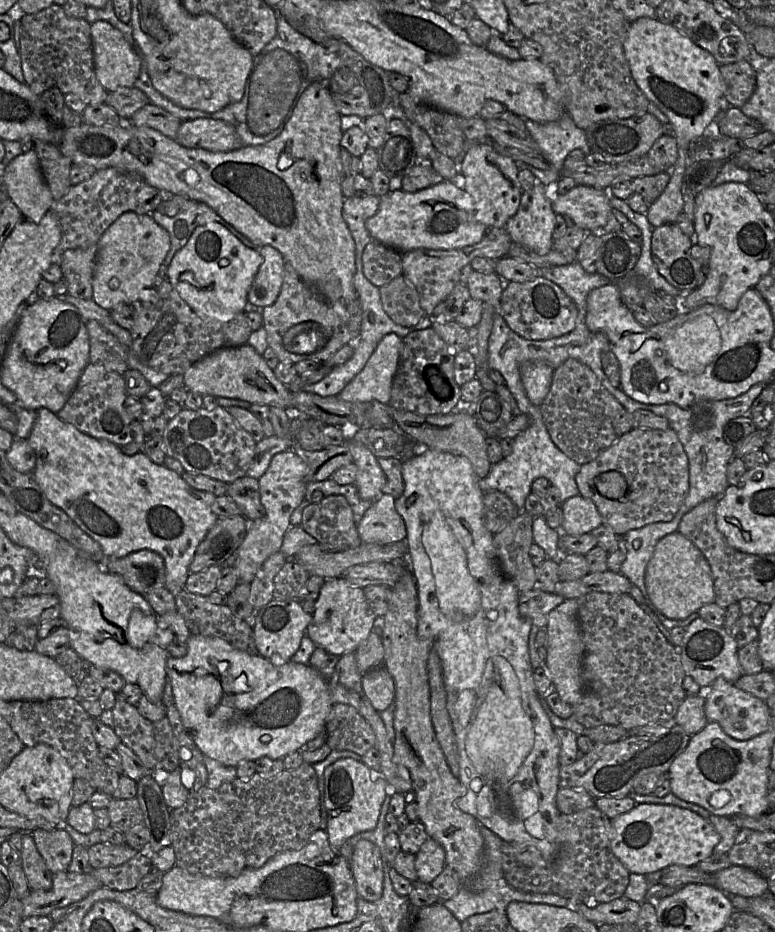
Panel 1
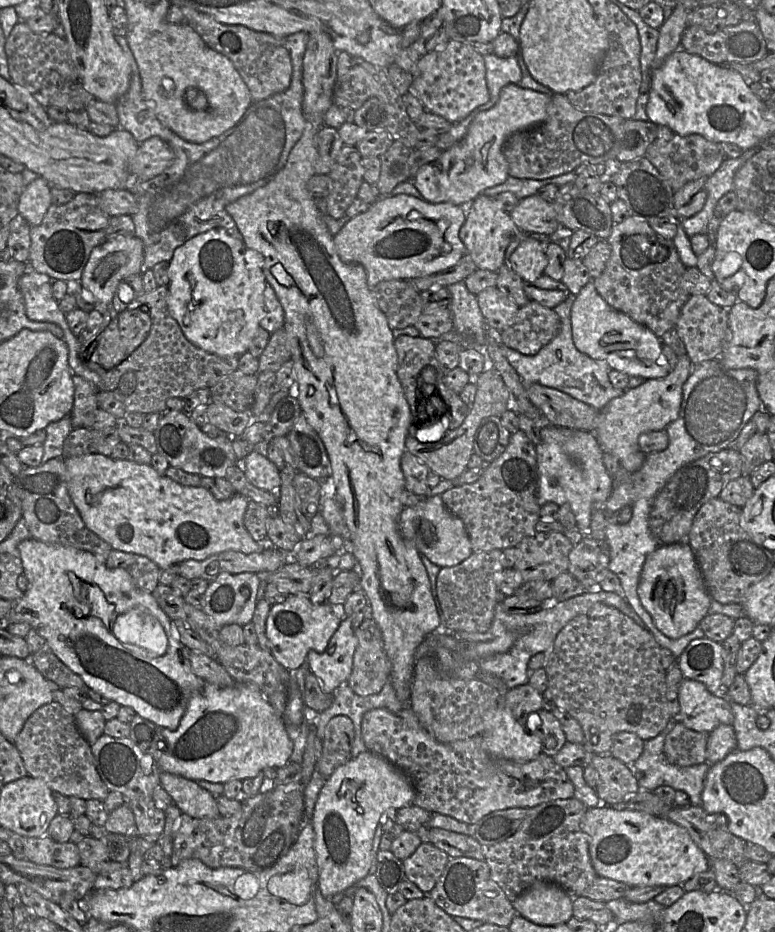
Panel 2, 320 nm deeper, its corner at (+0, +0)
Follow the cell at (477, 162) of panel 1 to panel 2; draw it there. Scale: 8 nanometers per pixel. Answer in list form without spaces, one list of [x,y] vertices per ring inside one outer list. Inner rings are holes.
[[[484,194],[477,196],[466,208],[466,219],[459,231],[459,237],[466,248],[466,253],[472,258],[478,269],[497,272],[508,263],[511,253],[521,243],[526,234],[514,223],[495,200]]]

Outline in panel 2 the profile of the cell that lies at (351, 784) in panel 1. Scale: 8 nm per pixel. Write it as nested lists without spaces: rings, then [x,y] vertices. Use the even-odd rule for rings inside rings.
[[[369,751],[352,758],[325,779],[311,818],[319,870],[318,889],[323,897],[331,899],[367,876],[371,867],[373,839],[378,824],[383,824],[385,814],[393,817],[392,814],[397,809],[413,804],[414,797],[414,787],[409,778],[389,761]]]

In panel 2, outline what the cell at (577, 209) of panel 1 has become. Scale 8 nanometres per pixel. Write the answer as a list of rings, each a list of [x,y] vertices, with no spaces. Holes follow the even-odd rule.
[[[538,194],[521,199],[510,216],[524,234],[533,236],[549,236],[561,227],[553,203]]]

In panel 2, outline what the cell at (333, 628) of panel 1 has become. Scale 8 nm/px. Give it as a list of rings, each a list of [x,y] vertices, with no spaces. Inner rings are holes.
[[[344,617],[324,652],[308,652],[306,659],[309,669],[319,680],[323,692],[332,694],[340,684],[347,683],[357,644],[351,620]]]

